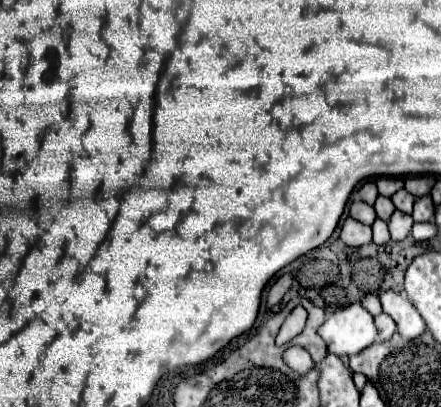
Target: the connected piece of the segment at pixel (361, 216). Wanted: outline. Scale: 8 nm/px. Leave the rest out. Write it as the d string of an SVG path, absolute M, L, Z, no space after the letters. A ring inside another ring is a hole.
M352 201L348 213L350 213L352 219L356 219L356 221L360 221L360 223L364 223L364 225L372 225L374 219L376 219L374 209L372 209L370 205L366 205L364 201Z

